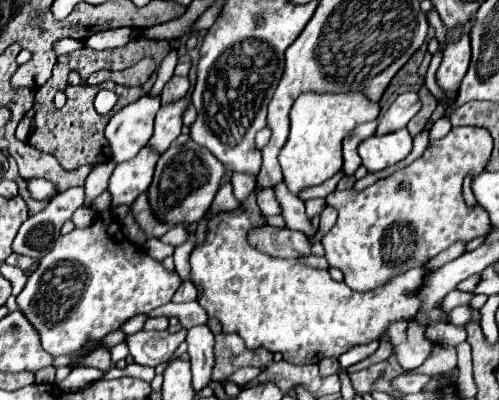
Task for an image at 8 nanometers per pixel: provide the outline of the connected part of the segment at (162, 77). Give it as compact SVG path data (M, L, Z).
M171 49L171 51L163 57L163 61L159 63L159 67L157 67L157 81L155 81L153 89L151 89L151 93L155 93L155 95L159 95L159 93L161 93L163 85L165 85L165 83L169 81L169 77L173 75L175 65L177 65L177 51L175 51L175 49Z

